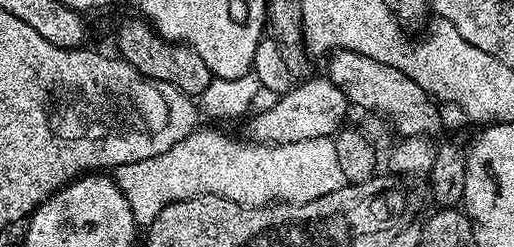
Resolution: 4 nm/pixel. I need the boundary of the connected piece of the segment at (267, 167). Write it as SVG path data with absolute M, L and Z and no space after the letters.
M204 127L194 130L191 135L187 135L175 143L175 147L163 151L163 155L151 155L151 159L139 159L139 163L123 163L118 165L115 170L115 180L119 191L123 191L123 199L127 199L127 203L131 203L131 211L135 215L138 226L148 227L154 219L159 215L159 211L163 211L163 207L167 207L171 203L179 203L187 199L195 199L199 195L219 195L226 197L229 201L234 201L240 205L246 205L249 209L257 209L261 205L272 205L274 203L284 203L286 205L302 205L308 201L319 199L323 195L331 195L331 191L341 188L346 184L343 171L339 167L339 155L335 151L335 140L333 137L320 137L319 139L303 139L302 141L282 141L280 143L248 143L243 141L229 141L229 137L225 133L219 133L218 128L204 129Z

